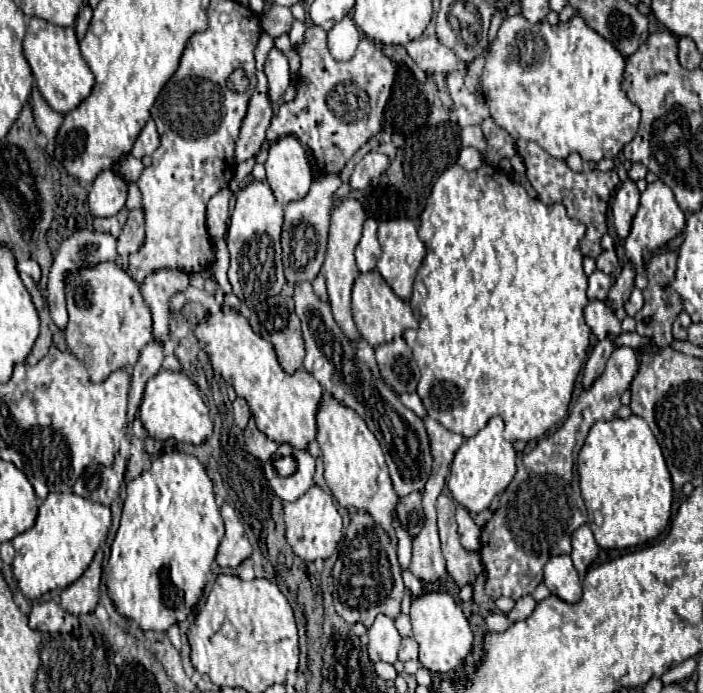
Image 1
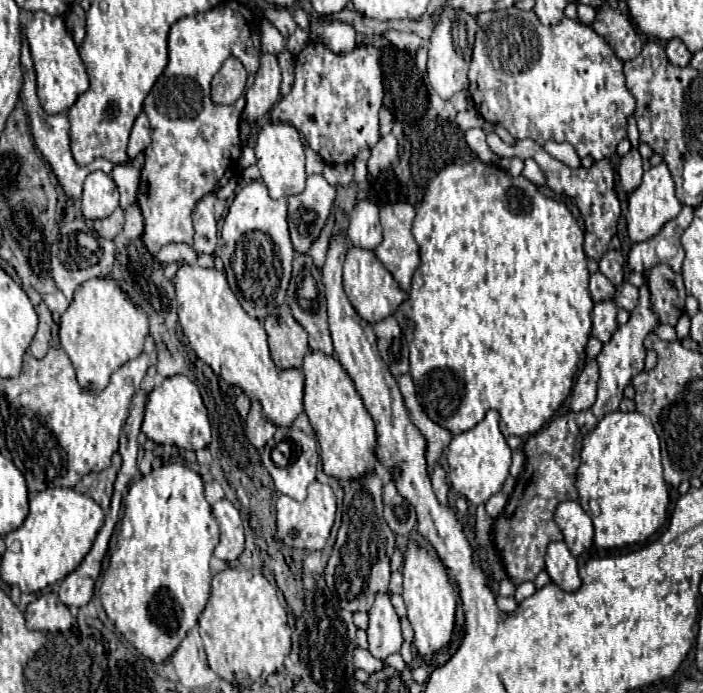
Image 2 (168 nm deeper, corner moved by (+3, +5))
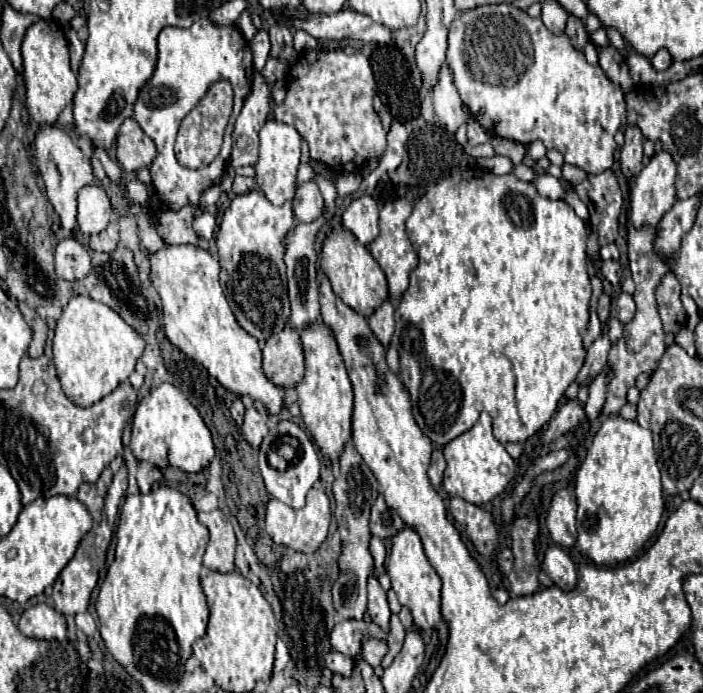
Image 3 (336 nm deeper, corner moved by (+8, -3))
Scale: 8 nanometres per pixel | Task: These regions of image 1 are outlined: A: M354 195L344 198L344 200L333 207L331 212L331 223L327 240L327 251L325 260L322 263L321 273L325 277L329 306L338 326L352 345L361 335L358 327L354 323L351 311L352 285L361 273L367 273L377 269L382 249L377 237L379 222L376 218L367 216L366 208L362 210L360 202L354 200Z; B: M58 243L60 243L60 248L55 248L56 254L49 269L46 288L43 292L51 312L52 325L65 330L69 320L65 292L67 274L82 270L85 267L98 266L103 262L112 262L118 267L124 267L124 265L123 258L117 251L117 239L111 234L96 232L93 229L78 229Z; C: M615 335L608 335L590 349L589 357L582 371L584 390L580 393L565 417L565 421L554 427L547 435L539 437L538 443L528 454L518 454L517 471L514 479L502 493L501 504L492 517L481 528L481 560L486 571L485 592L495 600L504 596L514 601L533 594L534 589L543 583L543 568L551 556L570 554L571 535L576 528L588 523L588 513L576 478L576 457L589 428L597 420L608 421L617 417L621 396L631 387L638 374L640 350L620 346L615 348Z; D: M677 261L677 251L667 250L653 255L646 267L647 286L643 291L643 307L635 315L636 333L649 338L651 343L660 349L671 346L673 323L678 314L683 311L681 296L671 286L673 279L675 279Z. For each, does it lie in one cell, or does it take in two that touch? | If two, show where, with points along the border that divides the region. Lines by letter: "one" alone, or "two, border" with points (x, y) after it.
A: two, border (367, 216), (363, 221), (359, 241), (354, 249), (354, 258), (360, 273)
B: one
C: two, border (615, 349), (607, 358), (603, 372), (590, 386), (584, 389)
D: one

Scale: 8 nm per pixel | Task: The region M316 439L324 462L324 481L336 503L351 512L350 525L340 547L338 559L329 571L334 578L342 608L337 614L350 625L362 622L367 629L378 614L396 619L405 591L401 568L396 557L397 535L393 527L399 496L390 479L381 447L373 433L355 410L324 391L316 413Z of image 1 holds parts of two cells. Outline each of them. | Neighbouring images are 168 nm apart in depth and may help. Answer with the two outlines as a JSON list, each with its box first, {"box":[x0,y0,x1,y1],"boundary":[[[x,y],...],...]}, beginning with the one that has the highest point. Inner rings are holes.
[{"box":[316,391,399,543],"boundary":[[[324,391],[316,413],[316,439],[324,462],[324,481],[336,503],[351,511],[371,514],[377,525],[385,530],[392,543],[397,543],[393,527],[395,508],[399,496],[390,479],[381,447],[382,440],[376,442],[378,434],[373,433],[355,410]]]},{"box":[329,511,405,629],"boundary":[[[351,511],[350,525],[338,547],[338,559],[329,571],[336,584],[333,590],[338,593],[342,604],[342,608],[336,608],[336,612],[345,622],[350,625],[362,622],[370,629],[378,614],[392,619],[400,614],[405,585],[396,550],[396,544],[377,525],[371,514]]]}]

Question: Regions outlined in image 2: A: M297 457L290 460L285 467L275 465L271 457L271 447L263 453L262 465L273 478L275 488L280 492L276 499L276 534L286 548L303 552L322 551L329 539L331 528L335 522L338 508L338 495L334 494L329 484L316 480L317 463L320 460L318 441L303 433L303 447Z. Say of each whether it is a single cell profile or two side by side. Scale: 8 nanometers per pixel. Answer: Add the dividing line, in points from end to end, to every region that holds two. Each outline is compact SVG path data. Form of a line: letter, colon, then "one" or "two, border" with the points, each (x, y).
A: two, border (315, 480), (307, 487), (307, 492), (301, 500), (296, 500), (287, 494), (280, 494)

